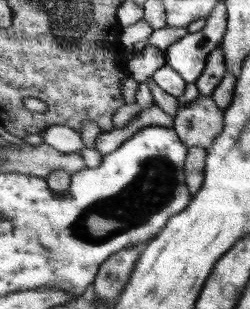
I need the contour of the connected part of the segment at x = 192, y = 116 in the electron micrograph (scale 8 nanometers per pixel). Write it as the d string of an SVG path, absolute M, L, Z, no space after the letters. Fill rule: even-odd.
M198 95L173 120L176 136L187 146L208 149L223 131L223 111L211 96Z

